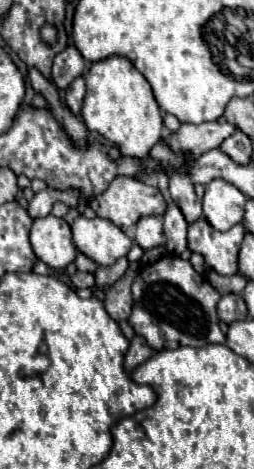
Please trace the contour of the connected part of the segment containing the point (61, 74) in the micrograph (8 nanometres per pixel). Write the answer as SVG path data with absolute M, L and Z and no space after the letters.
M69 44L61 54L55 56L53 62L53 82L57 88L67 88L77 76L81 76L85 70L85 60L81 52Z

